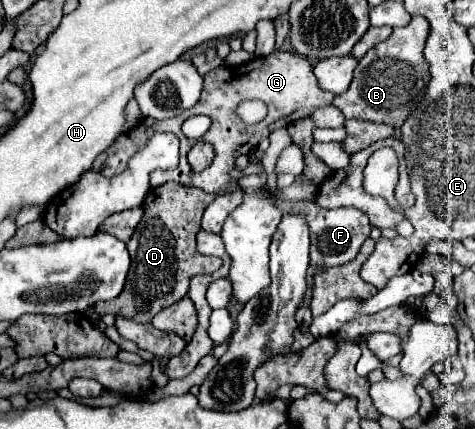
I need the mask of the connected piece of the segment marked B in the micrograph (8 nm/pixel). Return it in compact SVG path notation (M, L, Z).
M412 16L408 26L394 28L386 42L376 44L364 58L358 60L350 88L334 98L334 106L340 108L346 118L382 122L400 128L426 94L430 72L422 50L428 34L430 28L424 16Z

